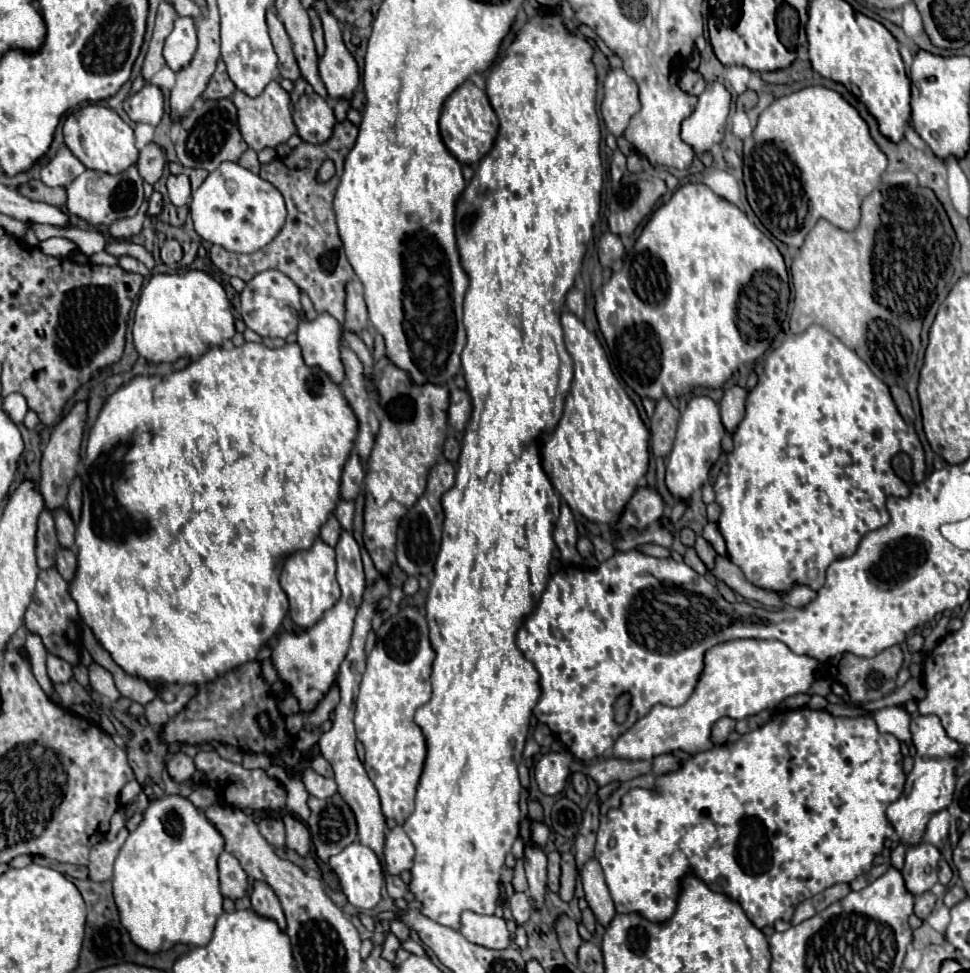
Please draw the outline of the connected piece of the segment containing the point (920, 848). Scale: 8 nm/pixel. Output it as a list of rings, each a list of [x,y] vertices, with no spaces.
[[[926,841],[906,847],[906,863],[902,867],[902,877],[910,893],[920,895],[938,881],[938,859],[940,851]]]

